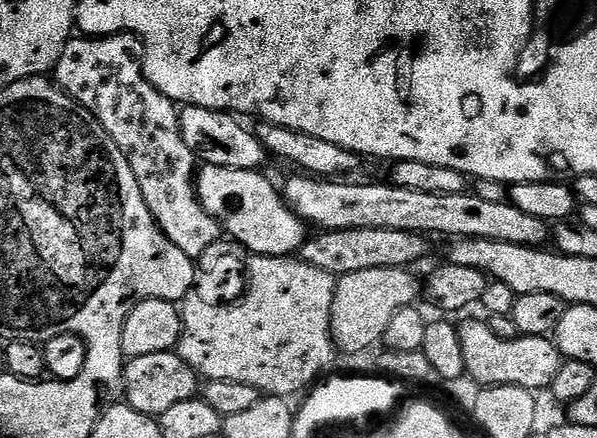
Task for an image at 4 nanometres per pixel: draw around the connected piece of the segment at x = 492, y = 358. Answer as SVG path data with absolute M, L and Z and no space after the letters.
M471 319L468 323L458 324L461 349L465 352L467 375L475 378L480 388L524 387L532 393L550 388L557 369L565 362L550 338L542 335L520 335L517 339L497 337L490 322Z

